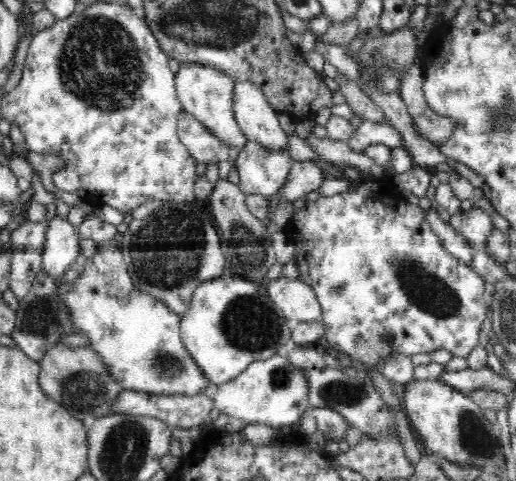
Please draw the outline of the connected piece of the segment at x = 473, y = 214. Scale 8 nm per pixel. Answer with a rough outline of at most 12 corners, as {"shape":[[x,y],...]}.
{"shape":[[476,207],[454,213],[449,223],[476,250],[494,229],[490,215]]}

